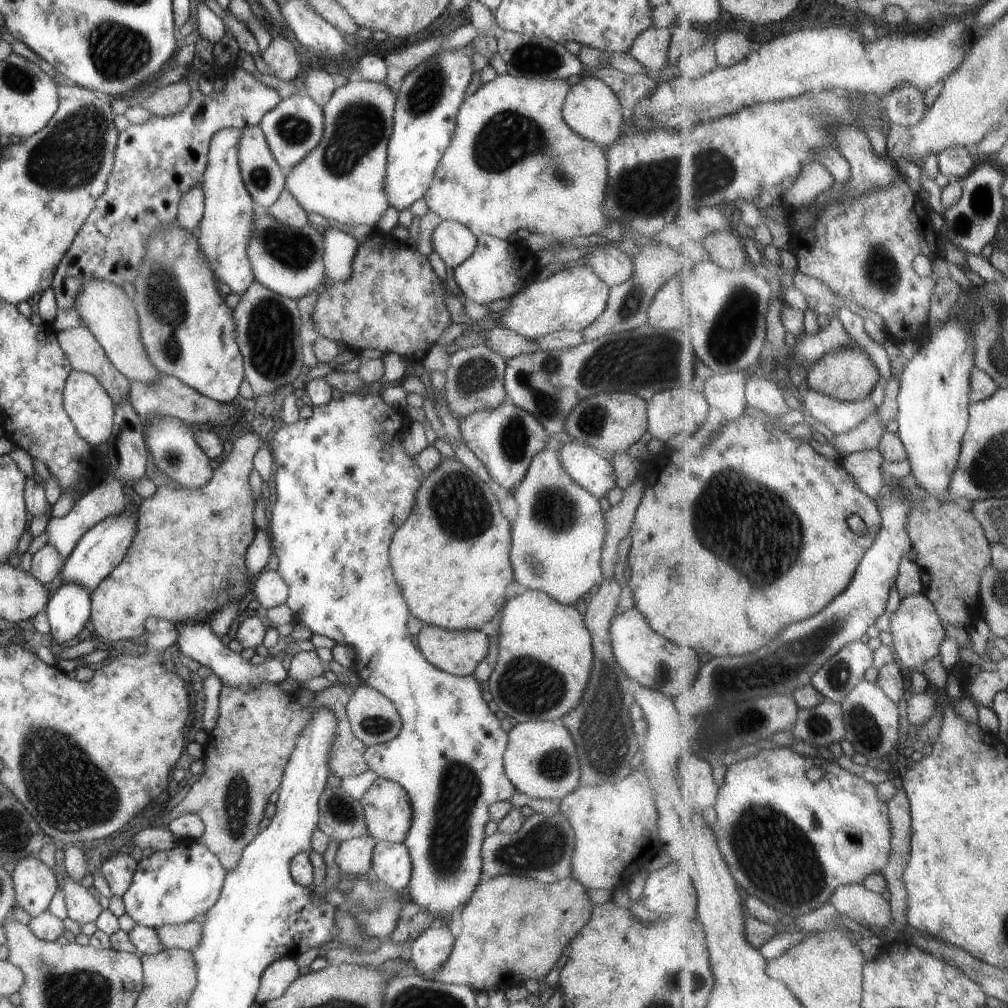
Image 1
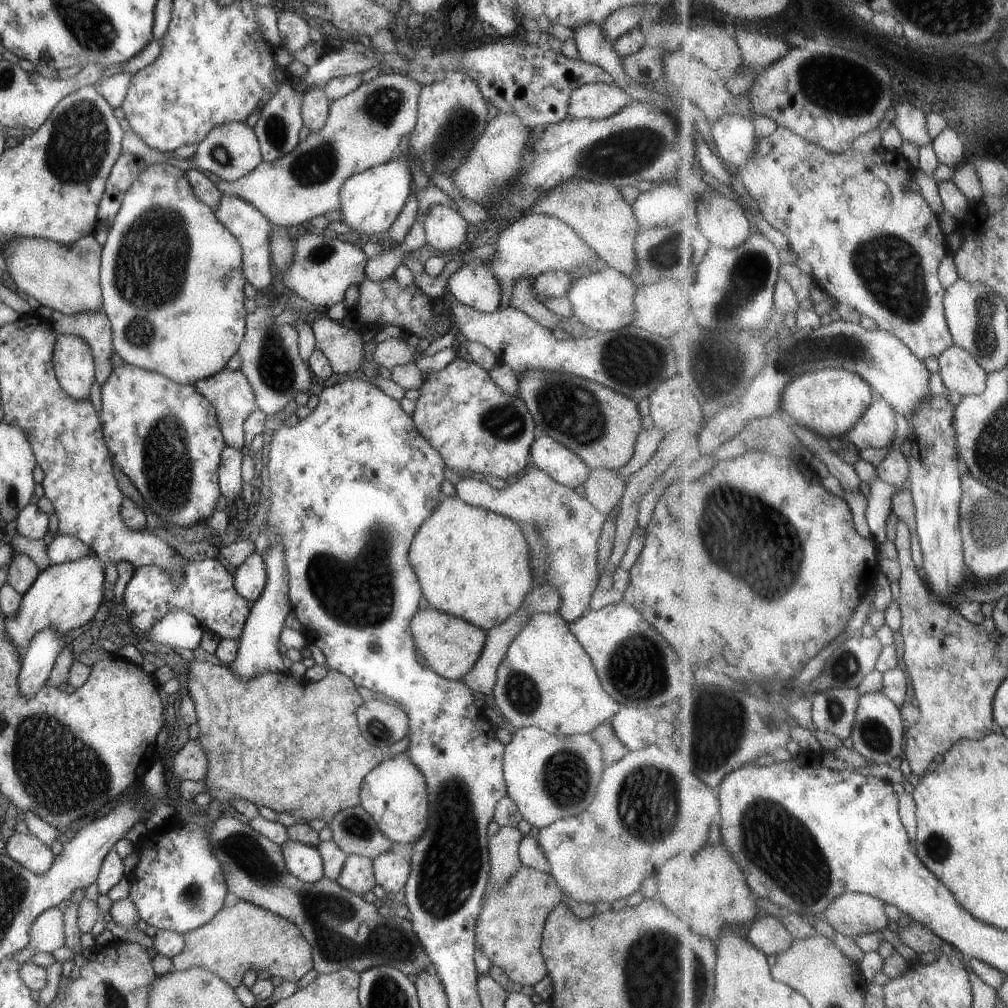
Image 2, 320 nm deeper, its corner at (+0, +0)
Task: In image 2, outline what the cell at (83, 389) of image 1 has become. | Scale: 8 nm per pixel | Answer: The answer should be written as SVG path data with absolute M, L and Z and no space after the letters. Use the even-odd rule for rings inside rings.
M56 334L51 360L59 386L72 399L88 399L94 364L87 341L75 335Z

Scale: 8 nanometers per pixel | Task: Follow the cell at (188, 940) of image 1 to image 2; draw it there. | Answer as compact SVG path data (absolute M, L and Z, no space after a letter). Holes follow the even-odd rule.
M241 901L231 907L221 907L205 924L182 933L184 947L179 954L171 958L175 971L184 971L191 967L204 967L215 976L224 980L231 988L242 983L247 971L266 970L270 977L277 976L283 982L297 982L313 968L311 947L306 943L299 929L285 917L259 908L254 904Z

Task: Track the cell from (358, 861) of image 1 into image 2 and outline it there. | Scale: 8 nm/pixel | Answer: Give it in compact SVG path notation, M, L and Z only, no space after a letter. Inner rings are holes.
M346 855L336 882L359 896L368 890L377 890L372 860L361 855Z

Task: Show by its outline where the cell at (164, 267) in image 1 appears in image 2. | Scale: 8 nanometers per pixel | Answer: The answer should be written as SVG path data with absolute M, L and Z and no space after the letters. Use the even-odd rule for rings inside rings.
M167 163L147 165L132 180L123 193L118 211L107 231L106 241L100 250L99 284L102 296L101 308L106 314L112 340L113 352L124 363L153 371L179 384L195 384L198 380L215 374L238 350L245 332L245 310L243 309L242 250L237 239L215 218L214 212L203 204L192 191L185 171Z

